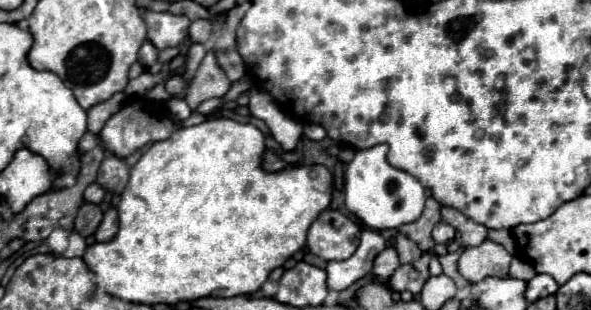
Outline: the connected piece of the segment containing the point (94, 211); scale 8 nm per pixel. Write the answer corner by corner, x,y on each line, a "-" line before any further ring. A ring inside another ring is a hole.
83,204
75,218
75,232
79,232
83,238
95,234
101,218
103,218
103,212
97,204

